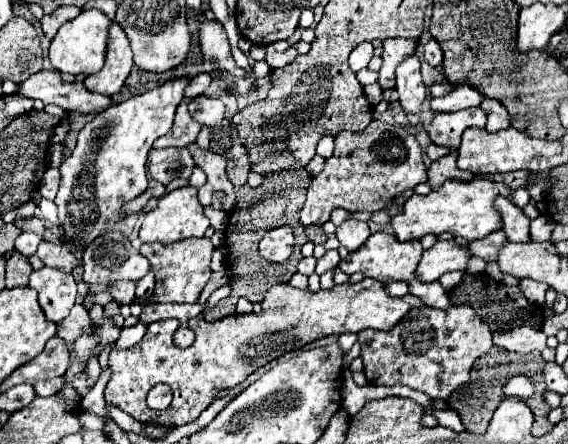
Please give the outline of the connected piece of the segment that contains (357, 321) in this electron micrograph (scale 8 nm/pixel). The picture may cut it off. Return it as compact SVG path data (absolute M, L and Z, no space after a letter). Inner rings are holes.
M366 277L364 281L352 285L334 285L332 289L320 289L312 293L310 289L296 289L288 283L274 285L262 303L262 313L234 313L218 321L206 321L202 315L192 317L188 327L196 333L196 341L188 349L178 349L172 343L180 321L164 319L148 325L144 339L132 347L110 351L110 381L106 385L106 403L122 409L140 423L152 423L160 427L178 427L192 423L200 413L216 399L224 389L240 385L248 375L266 363L278 359L288 351L302 349L304 345L340 333L360 333L362 329L392 329L412 307L424 305L422 299L414 295L390 297L386 287ZM166 383L172 387L172 405L164 411L154 411L146 405L146 393L158 385Z

